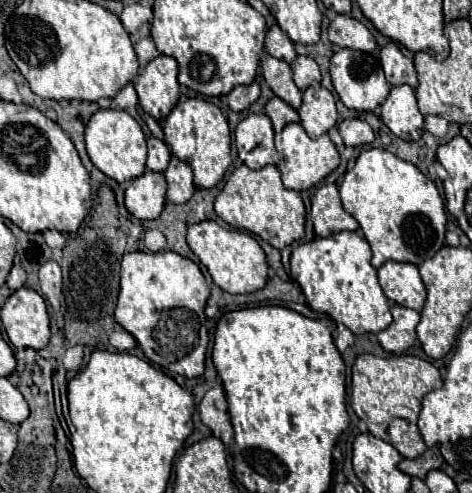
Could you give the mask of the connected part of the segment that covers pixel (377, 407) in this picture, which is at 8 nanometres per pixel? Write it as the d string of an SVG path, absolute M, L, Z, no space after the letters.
M374 354L358 356L352 366L352 410L368 426L370 434L392 444L404 458L416 458L426 450L426 444L418 432L418 414L422 398L430 390L442 386L440 372L426 360L416 356L390 356L380 358Z

